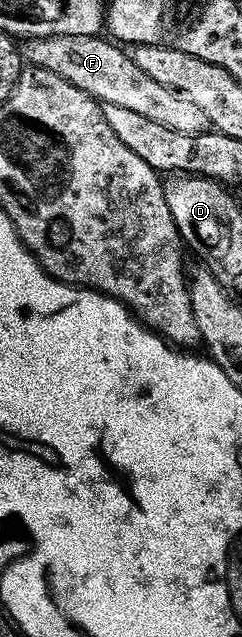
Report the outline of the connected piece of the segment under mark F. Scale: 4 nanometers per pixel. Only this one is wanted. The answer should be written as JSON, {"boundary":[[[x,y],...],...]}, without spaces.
{"boundary":[[[50,35],[44,39],[29,39],[22,44],[21,59],[31,67],[44,67],[57,77],[65,77],[77,89],[91,95],[100,104],[122,105],[141,117],[149,117],[177,133],[202,135],[209,124],[205,112],[179,92],[153,81],[149,73],[137,69],[130,54],[110,38],[93,35]]]}

